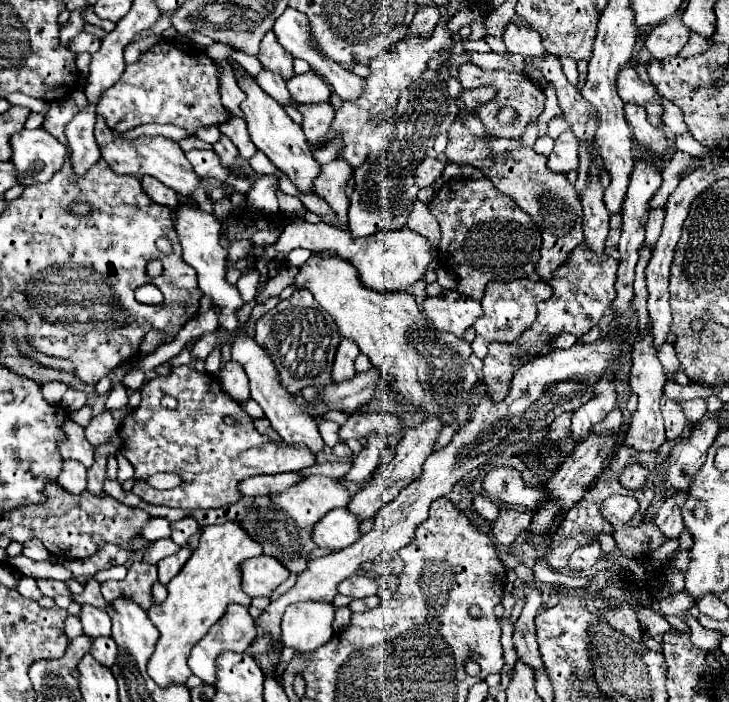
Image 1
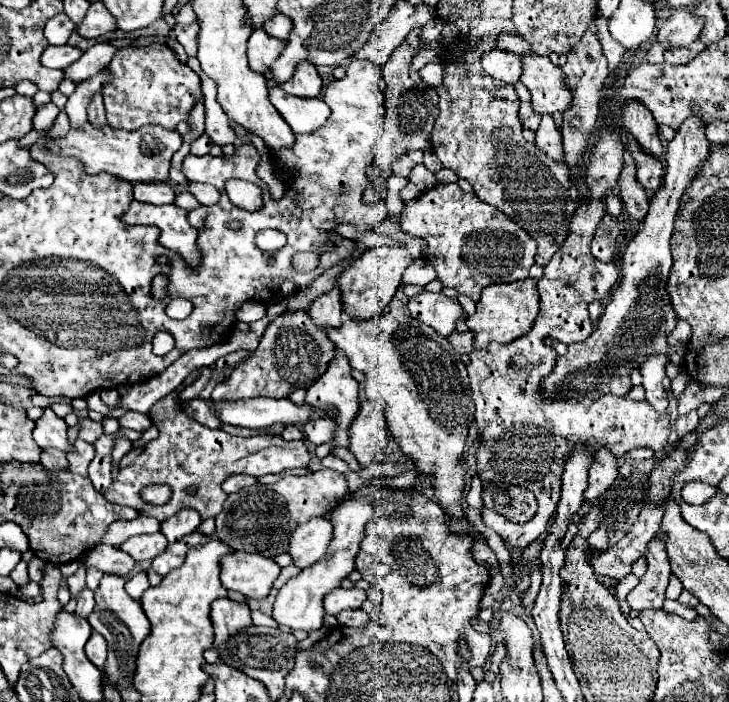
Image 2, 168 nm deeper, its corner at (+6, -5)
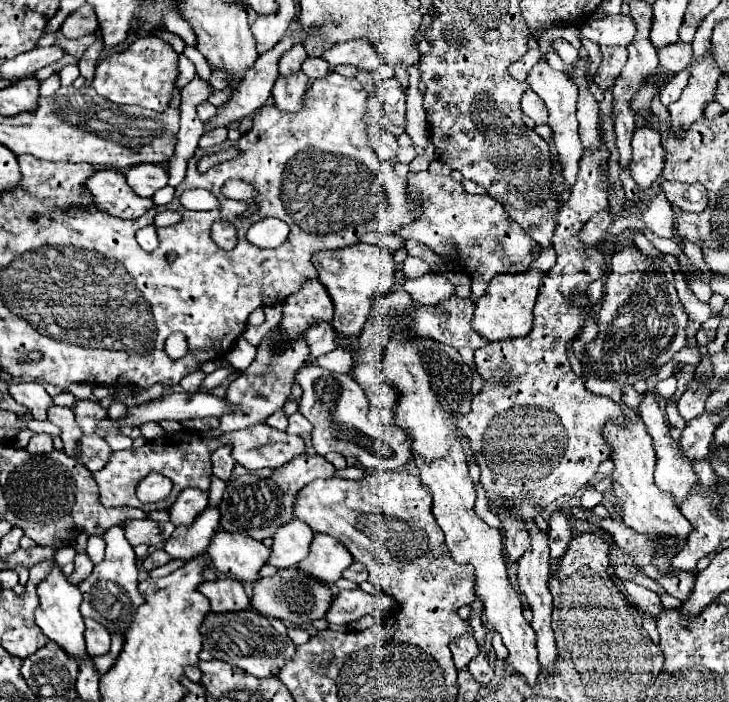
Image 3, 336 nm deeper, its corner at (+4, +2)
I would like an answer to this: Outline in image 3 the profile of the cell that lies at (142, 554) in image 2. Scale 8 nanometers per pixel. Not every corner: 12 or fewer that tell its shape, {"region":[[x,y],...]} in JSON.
{"region":[[131,520],[131,546],[157,546],[173,534],[173,522]]}

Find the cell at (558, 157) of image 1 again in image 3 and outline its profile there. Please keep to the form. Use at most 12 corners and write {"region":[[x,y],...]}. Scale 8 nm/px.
{"region":[[527,90],[521,110],[535,124],[547,122],[547,110],[541,98]]}

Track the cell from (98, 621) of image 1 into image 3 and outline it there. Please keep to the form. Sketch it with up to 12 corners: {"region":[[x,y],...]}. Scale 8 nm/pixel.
{"region":[[85,552],[75,556],[75,572],[69,576],[73,584],[87,578],[93,570]]}

